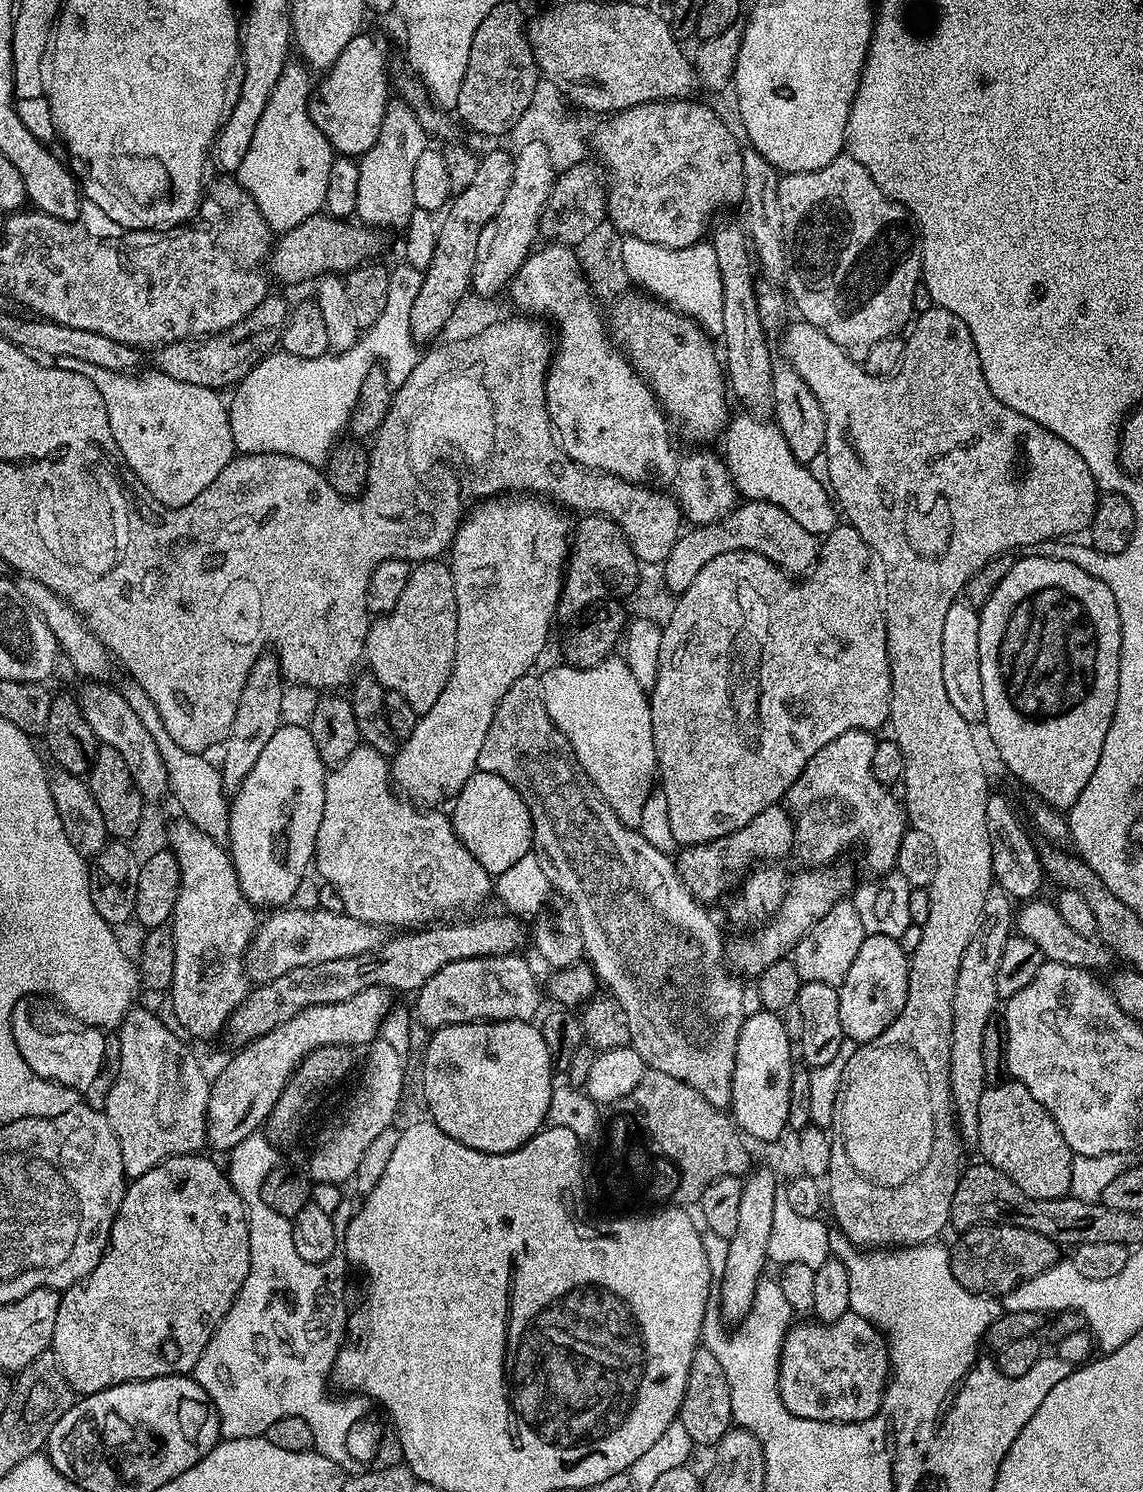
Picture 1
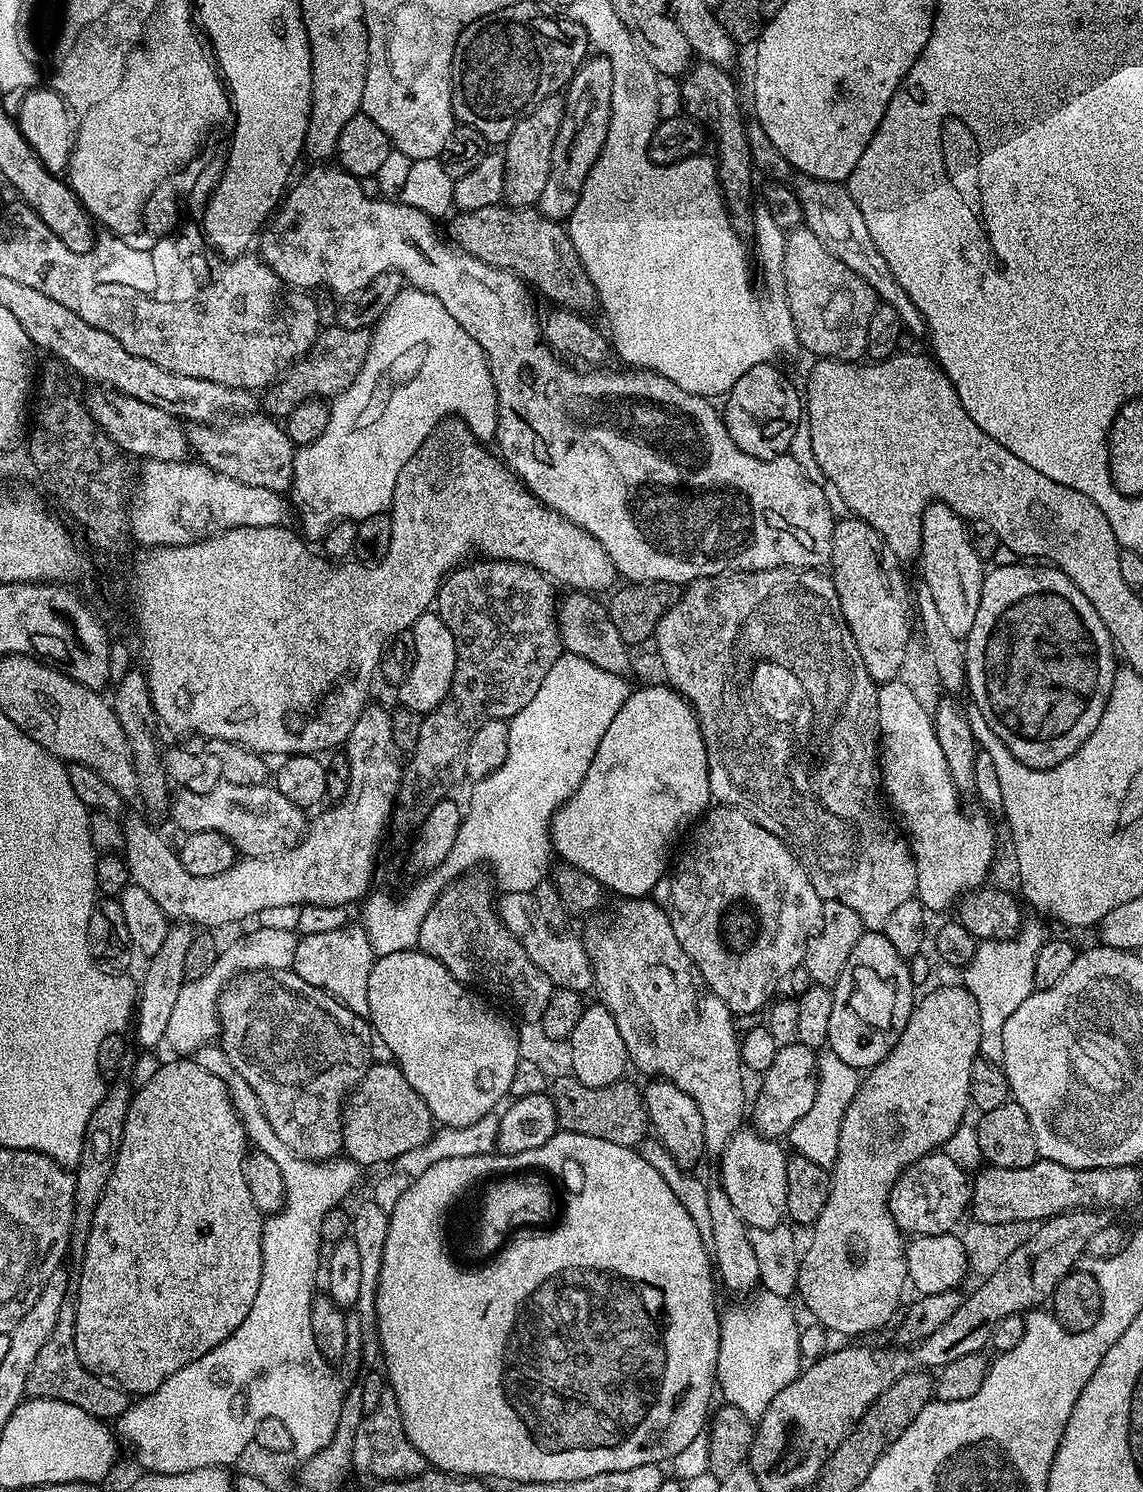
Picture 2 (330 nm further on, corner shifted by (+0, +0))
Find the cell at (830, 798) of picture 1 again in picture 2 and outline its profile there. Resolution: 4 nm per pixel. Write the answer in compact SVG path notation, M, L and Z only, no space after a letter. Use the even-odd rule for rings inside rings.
M775 568L761 572L726 572L723 576L707 576L694 580L681 591L680 601L658 622L654 648L664 663L667 683L696 711L708 755L710 790L713 797L721 805L741 808L747 816L757 820L762 827L770 830L770 834L787 844L804 865L821 900L837 900L850 906L850 910L859 914L865 929L883 929L886 918L890 918L890 914L894 914L894 910L898 910L902 902L916 896L916 859L912 857L912 849L903 831L897 827L882 803L878 772L876 776L876 756L878 760L880 739L876 693L878 684L870 678L866 662L862 662L862 654L854 642L854 634L850 634L850 626L842 614L842 606L838 602L831 575L820 570Z

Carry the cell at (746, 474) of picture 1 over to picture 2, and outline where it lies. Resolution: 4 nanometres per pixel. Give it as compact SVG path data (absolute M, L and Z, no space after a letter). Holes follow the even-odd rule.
M775 363L759 364L754 370L746 370L726 393L724 408L722 404L724 425L730 438L734 438L743 452L759 460L772 460L789 451L802 413L801 393L799 396L795 386L776 367Z

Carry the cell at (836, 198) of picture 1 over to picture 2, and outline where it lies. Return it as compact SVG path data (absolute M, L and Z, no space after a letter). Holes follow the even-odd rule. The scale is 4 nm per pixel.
M805 226L793 228L785 235L784 282L788 296L792 330L801 349L813 352L813 357L826 360L856 362L867 353L866 330L870 330L870 318L874 314L878 299L872 289L858 274L850 270L838 258L828 252Z

